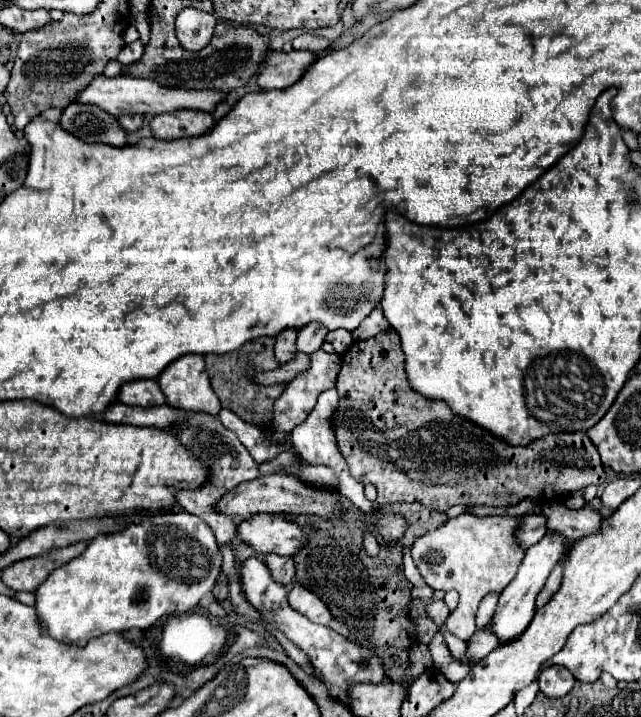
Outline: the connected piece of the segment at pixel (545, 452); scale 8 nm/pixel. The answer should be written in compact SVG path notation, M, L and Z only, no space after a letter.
M392 330L350 346L348 374L338 376L336 388L340 394L332 422L336 444L346 460L348 472L358 482L376 486L376 502L380 506L394 502L420 502L426 508L440 512L454 504L488 504L508 508L526 498L534 502L552 502L588 484L598 486L604 482L604 466L584 432L574 432L572 442L564 440L566 434L548 434L532 440L528 446L512 446L502 438L496 438L492 432L452 414L444 400L430 400L416 394L408 386L408 376L404 374L404 352L400 348L400 338Z

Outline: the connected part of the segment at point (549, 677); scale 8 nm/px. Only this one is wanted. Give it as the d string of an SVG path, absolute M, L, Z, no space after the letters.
M554 664L542 670L538 684L540 684L540 692L544 692L548 698L562 698L574 688L576 678L564 666Z

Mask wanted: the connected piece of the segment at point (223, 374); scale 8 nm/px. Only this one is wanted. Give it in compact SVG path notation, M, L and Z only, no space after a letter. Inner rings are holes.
M258 338L252 342L246 342L240 350L224 354L224 356L216 356L216 354L206 354L206 370L210 376L210 384L212 390L216 392L216 396L220 398L222 406L236 412L242 420L250 422L250 424L260 424L266 422L272 414L272 404L274 400L282 394L284 386L260 386L256 384L252 378L248 378L248 370L272 370L274 366L278 368L278 364L274 362L274 352L272 352L272 342L274 338ZM216 360L218 360L218 374L216 374Z

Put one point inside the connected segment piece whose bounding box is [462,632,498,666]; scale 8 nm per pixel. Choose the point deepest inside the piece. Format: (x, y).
(480, 644)

